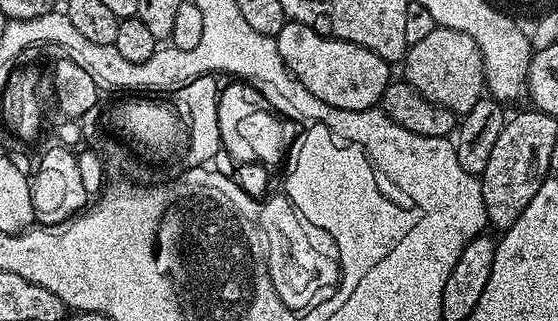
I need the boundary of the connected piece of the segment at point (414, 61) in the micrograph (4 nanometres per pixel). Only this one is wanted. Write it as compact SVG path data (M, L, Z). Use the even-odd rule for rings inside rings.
M434 26L428 37L409 44L405 67L405 82L413 85L429 103L440 105L455 116L467 115L472 105L484 98L486 74L482 68L482 54L476 41L460 29Z

